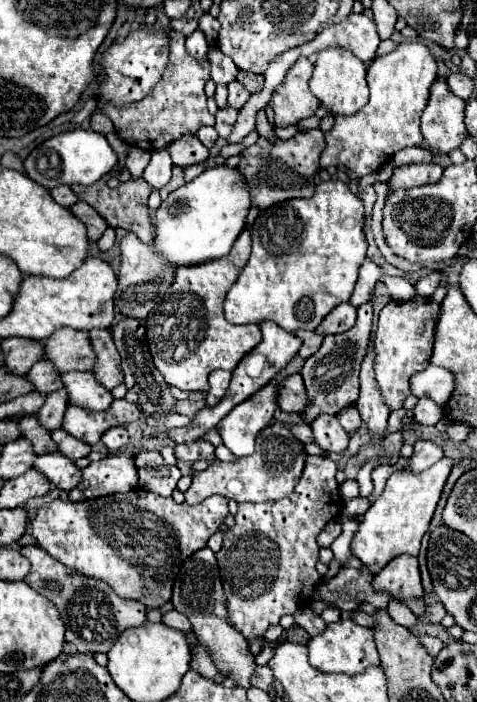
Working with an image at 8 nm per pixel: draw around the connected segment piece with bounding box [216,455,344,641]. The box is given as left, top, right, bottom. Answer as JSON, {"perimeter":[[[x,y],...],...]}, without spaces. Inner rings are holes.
{"perimeter":[[[308,455],[302,477],[298,479],[298,485],[290,495],[286,495],[280,501],[268,501],[268,503],[238,503],[236,525],[226,531],[224,547],[216,553],[216,559],[218,559],[224,591],[228,597],[228,615],[230,615],[228,621],[242,635],[246,635],[248,641],[252,637],[264,637],[266,629],[272,625],[278,625],[282,615],[294,613],[300,607],[304,597],[306,599],[310,597],[312,601],[312,593],[322,577],[316,571],[318,551],[320,551],[316,537],[320,535],[320,531],[326,527],[328,521],[340,515],[344,505],[336,483],[336,471],[338,471],[338,465],[328,455],[322,455],[322,457]]]}

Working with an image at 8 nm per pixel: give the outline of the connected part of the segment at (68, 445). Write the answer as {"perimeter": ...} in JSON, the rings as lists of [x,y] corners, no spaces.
{"perimeter":[[[62,429],[52,431],[52,439],[58,443],[58,451],[64,453],[64,455],[66,455],[68,459],[72,459],[72,461],[76,461],[76,459],[80,459],[80,457],[88,457],[88,453],[92,451],[88,443],[82,443],[80,439],[72,437],[70,433],[66,433],[66,431],[62,431]]]}

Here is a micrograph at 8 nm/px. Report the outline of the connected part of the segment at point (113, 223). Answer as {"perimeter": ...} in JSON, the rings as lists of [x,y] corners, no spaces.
{"perimeter":[[[130,179],[130,181],[124,181],[120,183],[118,187],[108,187],[106,181],[98,181],[94,185],[72,185],[72,189],[76,191],[78,199],[88,203],[90,207],[94,207],[102,217],[104,221],[110,225],[110,227],[122,227],[126,231],[132,231],[138,235],[138,239],[142,243],[152,243],[152,239],[156,237],[154,233],[154,225],[150,221],[150,211],[148,211],[148,197],[150,197],[150,187],[144,179]]]}

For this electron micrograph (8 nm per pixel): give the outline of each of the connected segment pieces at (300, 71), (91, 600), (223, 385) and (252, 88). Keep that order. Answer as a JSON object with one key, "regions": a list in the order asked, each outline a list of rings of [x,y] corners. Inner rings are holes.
{"regions":[[[[300,57],[288,69],[284,81],[274,89],[270,107],[274,109],[276,127],[298,125],[302,119],[312,117],[314,111],[320,107],[320,101],[308,89],[312,69],[314,65],[306,57]]],[[[26,545],[20,553],[30,561],[32,571],[24,579],[34,591],[44,595],[60,611],[60,619],[66,625],[66,641],[80,653],[108,653],[114,639],[128,627],[142,625],[146,621],[146,607],[140,601],[120,599],[104,581],[96,581],[56,563],[42,547]]],[[[214,371],[214,373],[210,373],[210,391],[208,391],[208,397],[206,397],[208,407],[218,405],[220,399],[226,395],[228,385],[230,385],[230,377],[232,377],[230,371]]],[[[244,71],[238,73],[238,81],[240,81],[250,93],[262,91],[262,85],[264,85],[264,77],[262,77],[262,75],[256,75],[256,73],[244,73]]]]}

